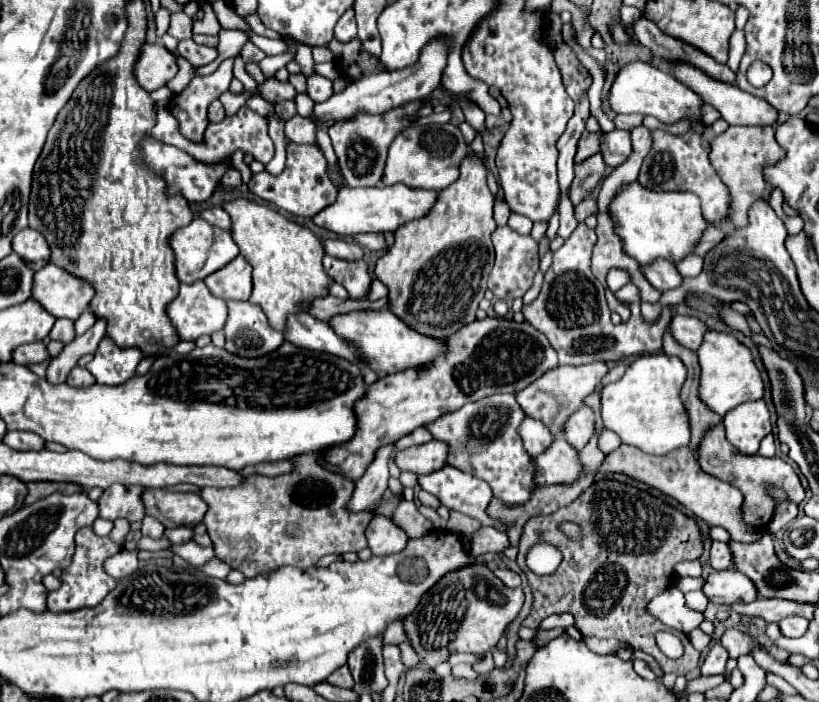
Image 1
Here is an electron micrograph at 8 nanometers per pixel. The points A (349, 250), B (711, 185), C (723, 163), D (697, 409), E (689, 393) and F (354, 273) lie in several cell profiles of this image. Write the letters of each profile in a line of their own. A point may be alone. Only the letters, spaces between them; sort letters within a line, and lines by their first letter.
A
B
C
D E
F

